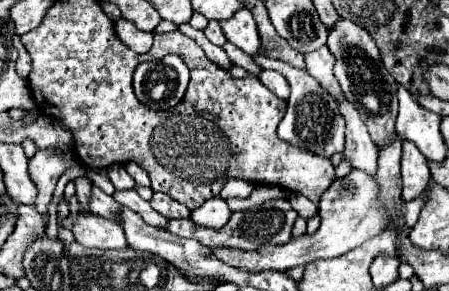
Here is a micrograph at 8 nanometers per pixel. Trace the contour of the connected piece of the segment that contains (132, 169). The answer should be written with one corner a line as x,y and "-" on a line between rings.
125,163
125,171
135,179
137,185
145,185
145,187
151,185
151,183
149,183
149,175
147,175
147,171
141,169
137,163

